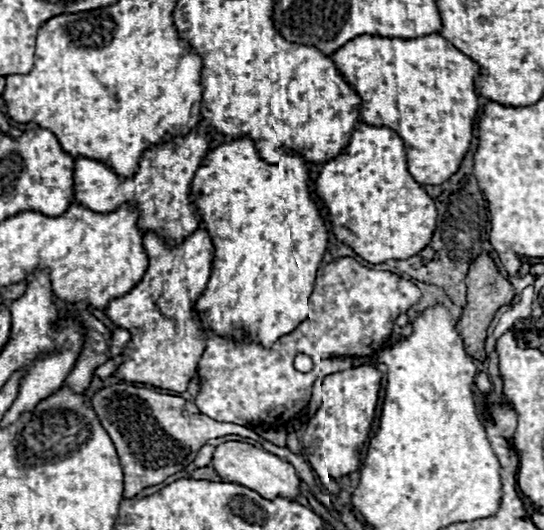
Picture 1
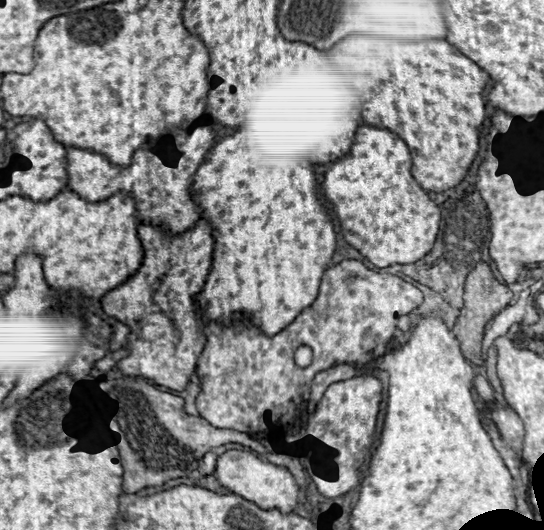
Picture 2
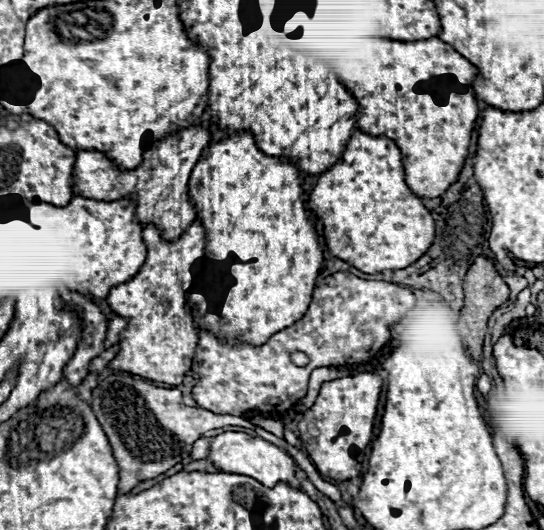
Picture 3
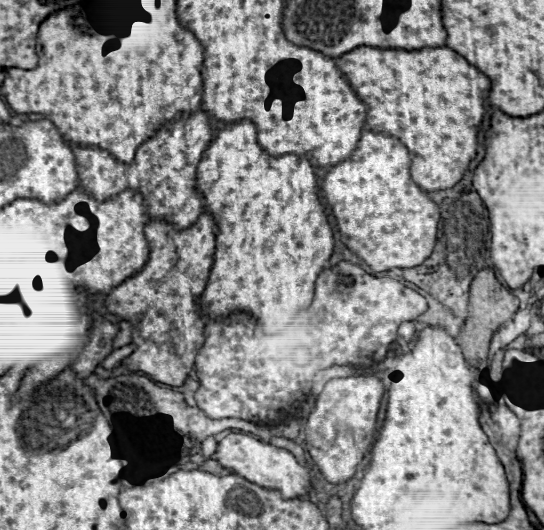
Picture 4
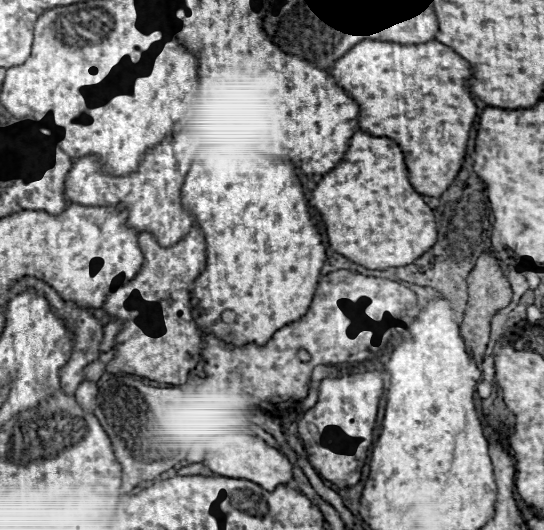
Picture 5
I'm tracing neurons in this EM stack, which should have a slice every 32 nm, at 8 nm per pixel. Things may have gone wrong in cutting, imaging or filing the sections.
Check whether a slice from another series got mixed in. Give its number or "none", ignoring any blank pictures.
none

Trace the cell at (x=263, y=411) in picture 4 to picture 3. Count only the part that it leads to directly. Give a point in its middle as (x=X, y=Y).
(x=349, y=322)

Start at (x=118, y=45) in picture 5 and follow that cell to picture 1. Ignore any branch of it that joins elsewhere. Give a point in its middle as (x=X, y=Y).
(x=110, y=82)

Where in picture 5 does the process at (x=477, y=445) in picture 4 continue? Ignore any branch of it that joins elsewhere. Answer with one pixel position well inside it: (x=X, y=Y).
(x=431, y=477)

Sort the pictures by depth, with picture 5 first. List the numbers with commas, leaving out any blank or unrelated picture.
5, 3, 1, 2, 4

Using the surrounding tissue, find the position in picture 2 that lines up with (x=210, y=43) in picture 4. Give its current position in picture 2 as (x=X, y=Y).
(x=217, y=45)

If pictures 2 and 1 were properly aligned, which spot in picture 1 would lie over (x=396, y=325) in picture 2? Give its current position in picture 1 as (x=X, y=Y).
(x=396, y=322)

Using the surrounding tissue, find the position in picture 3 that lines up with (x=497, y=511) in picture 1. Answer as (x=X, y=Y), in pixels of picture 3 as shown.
(x=505, y=517)

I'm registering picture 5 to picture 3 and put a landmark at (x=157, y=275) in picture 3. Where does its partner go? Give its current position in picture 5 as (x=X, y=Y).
(x=158, y=277)

